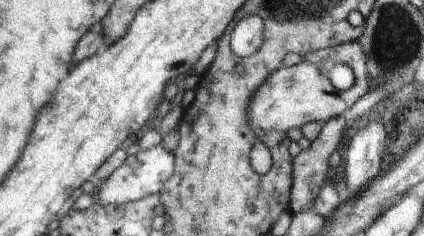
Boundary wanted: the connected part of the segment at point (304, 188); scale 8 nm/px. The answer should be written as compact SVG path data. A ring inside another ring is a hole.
M343 115L327 120L325 123L322 123L322 130L317 139L311 142L309 149L301 150L299 155L292 158L292 186L288 211L297 213L313 209L318 193L325 185L325 179L330 175L329 157L337 149L337 145L341 141L341 135L346 132L346 129Z

